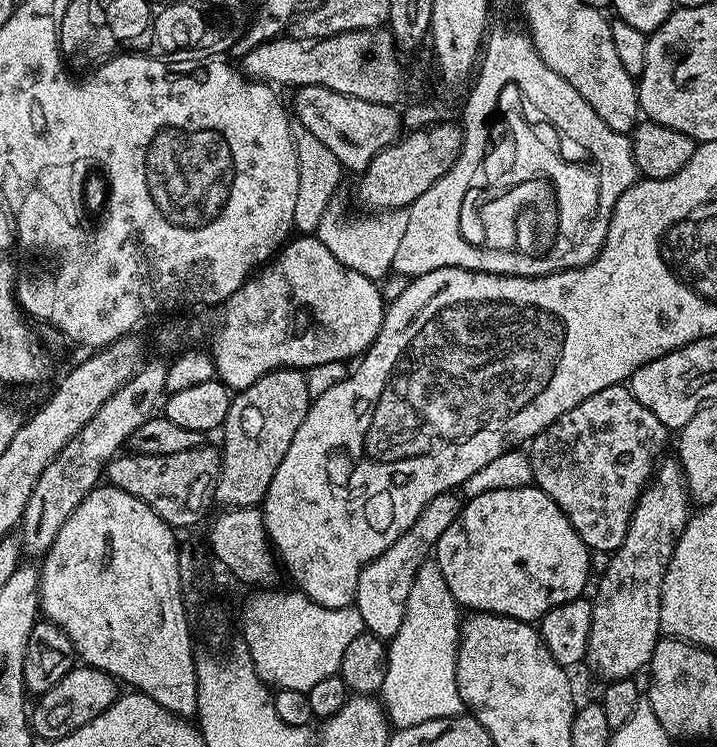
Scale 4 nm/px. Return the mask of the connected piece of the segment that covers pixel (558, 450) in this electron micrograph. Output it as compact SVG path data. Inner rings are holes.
M624 384L606 386L606 390L598 390L598 394L590 394L590 398L578 402L578 406L574 406L574 410L566 410L566 414L562 414L559 420L546 426L540 433L532 437L528 452L528 461L532 463L532 479L535 487L542 489L560 507L562 514L566 514L570 526L574 526L578 538L582 538L582 542L589 550L593 553L611 554L618 546L622 546L622 538L626 538L626 530L630 530L630 518L636 509L636 500L643 494L644 487L652 479L654 469L662 456L660 451L663 450L668 436L670 436L669 428L662 422L658 422L658 418L654 418L654 414L650 414L650 410L646 410L646 406L642 406L642 402L638 402L638 398L634 398L631 387Z

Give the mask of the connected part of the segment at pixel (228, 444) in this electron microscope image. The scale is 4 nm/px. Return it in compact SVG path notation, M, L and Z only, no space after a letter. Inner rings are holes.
M276 368L267 372L254 386L239 389L232 396L230 410L222 425L224 432L224 448L220 457L220 477L216 479L215 503L229 508L250 508L263 505L270 482L274 482L274 474L278 466L282 466L282 458L286 458L286 450L290 450L290 442L294 442L294 434L298 434L298 426L308 413L313 402L310 390L306 390L306 375L299 368Z

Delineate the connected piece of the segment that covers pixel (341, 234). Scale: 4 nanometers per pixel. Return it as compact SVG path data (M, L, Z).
M333 197L322 214L315 237L348 269L356 270L364 277L371 280L382 280L386 274L391 273L395 251L407 229L408 211L405 208L389 208L382 211L366 214L368 216L356 219L348 219L346 206L340 200L341 197Z

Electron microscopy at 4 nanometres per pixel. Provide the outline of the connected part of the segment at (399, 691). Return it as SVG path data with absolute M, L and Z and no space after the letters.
M425 562L416 572L414 586L410 586L408 608L405 610L401 629L387 645L386 678L382 682L378 696L393 729L418 726L418 722L430 722L430 718L458 716L465 711L462 698L458 694L456 677L461 623L462 609L457 604L454 594L450 594L450 586L446 586L442 570L434 562Z

